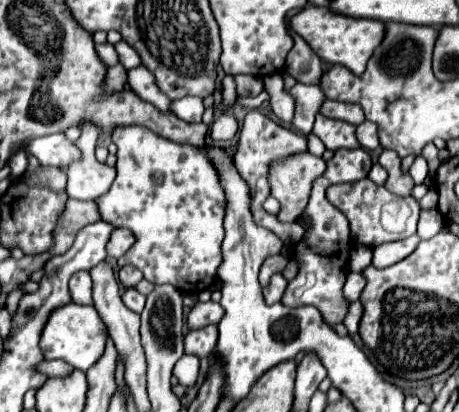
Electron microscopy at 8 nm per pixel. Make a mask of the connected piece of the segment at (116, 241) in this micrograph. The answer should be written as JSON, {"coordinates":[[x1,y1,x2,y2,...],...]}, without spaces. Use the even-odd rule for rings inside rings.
{"coordinates":[[116,229,114,233,112,233,112,237,110,237,110,241,108,241,108,257,110,259,120,259,122,255,124,255,124,251,128,251,130,247,132,247,132,243,134,243,136,239,134,239,134,235,132,235,132,231,128,231,128,229]]}

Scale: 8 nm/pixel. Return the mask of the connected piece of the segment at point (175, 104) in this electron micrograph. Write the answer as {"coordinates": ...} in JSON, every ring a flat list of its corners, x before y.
{"coordinates":[[182,97,178,101,172,101,170,111,182,121,194,123,194,121,202,121,204,103,202,103,202,97]]}

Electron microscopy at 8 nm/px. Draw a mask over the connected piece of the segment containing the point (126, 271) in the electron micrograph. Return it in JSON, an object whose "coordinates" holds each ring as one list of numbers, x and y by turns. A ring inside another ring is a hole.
{"coordinates":[[120,267,118,279,120,279,120,283,124,287,134,287,142,279,142,275,140,275,140,271,136,267]]}

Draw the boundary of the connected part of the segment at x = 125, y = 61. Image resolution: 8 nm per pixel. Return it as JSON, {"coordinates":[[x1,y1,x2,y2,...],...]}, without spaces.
{"coordinates":[[120,41,114,45,116,51,118,51,118,57,120,57,120,63,130,69,130,67,136,67,140,65,140,55,136,55,136,49,132,45,128,45,126,41]]}

